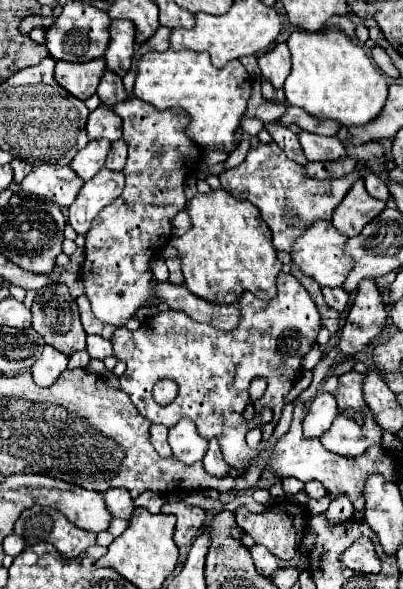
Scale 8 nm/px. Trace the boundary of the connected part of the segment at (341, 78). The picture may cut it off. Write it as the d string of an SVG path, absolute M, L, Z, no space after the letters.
M295 30L287 46L293 56L293 70L283 86L289 104L303 108L319 120L335 120L341 126L365 126L381 114L387 102L387 78L373 66L365 50L345 34L339 30L317 34Z

